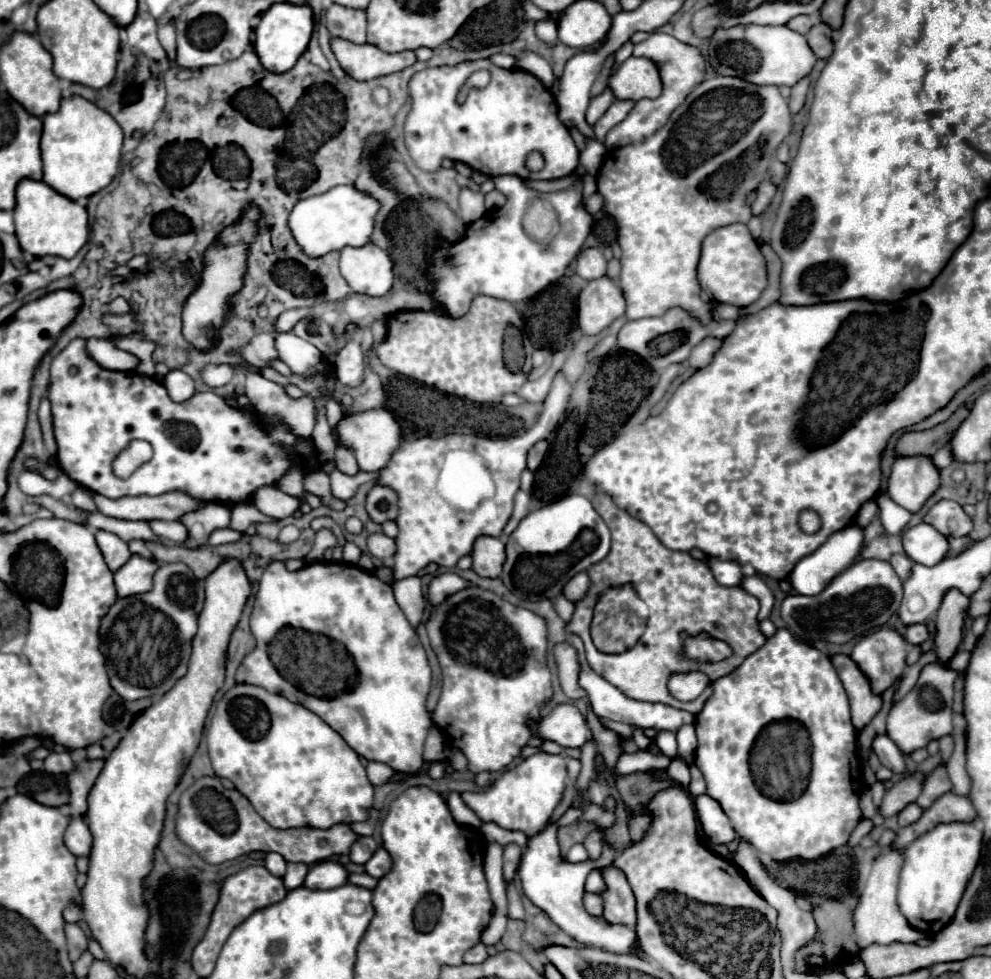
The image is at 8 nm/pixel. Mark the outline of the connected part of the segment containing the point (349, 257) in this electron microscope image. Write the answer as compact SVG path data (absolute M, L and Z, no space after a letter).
M367 244L341 250L341 274L353 292L383 296L393 286L393 262L387 250Z

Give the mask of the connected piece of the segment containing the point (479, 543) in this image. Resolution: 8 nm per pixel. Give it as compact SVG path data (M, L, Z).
M493 536L477 538L471 558L473 558L473 570L479 576L499 578L505 562L505 544Z

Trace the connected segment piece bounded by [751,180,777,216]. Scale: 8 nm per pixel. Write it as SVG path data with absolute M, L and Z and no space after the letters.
M763 180L763 182L757 186L757 198L755 198L755 202L751 204L751 210L753 210L755 216L759 216L759 214L769 206L771 198L775 196L775 192L777 192L777 186L775 186L771 180Z

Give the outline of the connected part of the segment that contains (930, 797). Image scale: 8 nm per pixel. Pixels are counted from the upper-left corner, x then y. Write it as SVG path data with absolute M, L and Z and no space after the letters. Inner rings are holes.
M937 766L937 768L927 776L927 780L925 780L925 784L923 784L923 790L921 790L921 796L917 798L917 804L919 804L921 808L929 808L939 796L951 792L951 788L953 788L953 784L951 784L951 780L949 780L949 774L947 774L945 766Z

